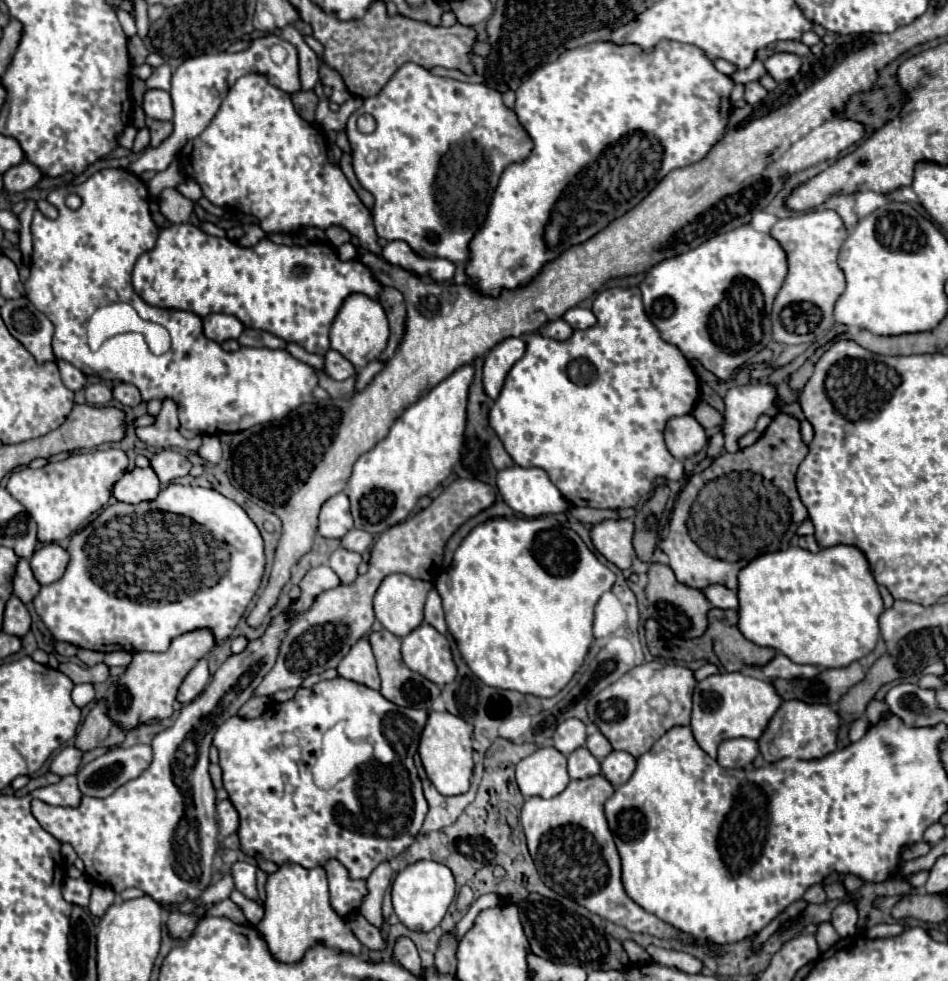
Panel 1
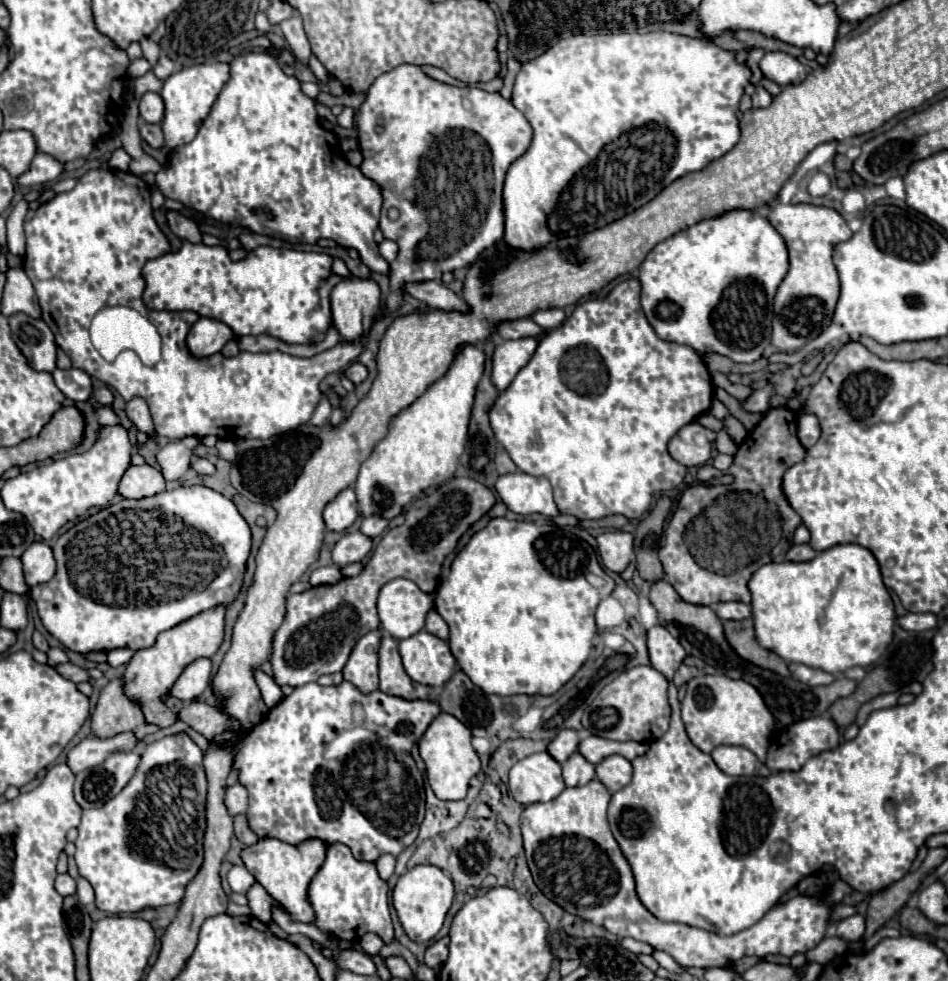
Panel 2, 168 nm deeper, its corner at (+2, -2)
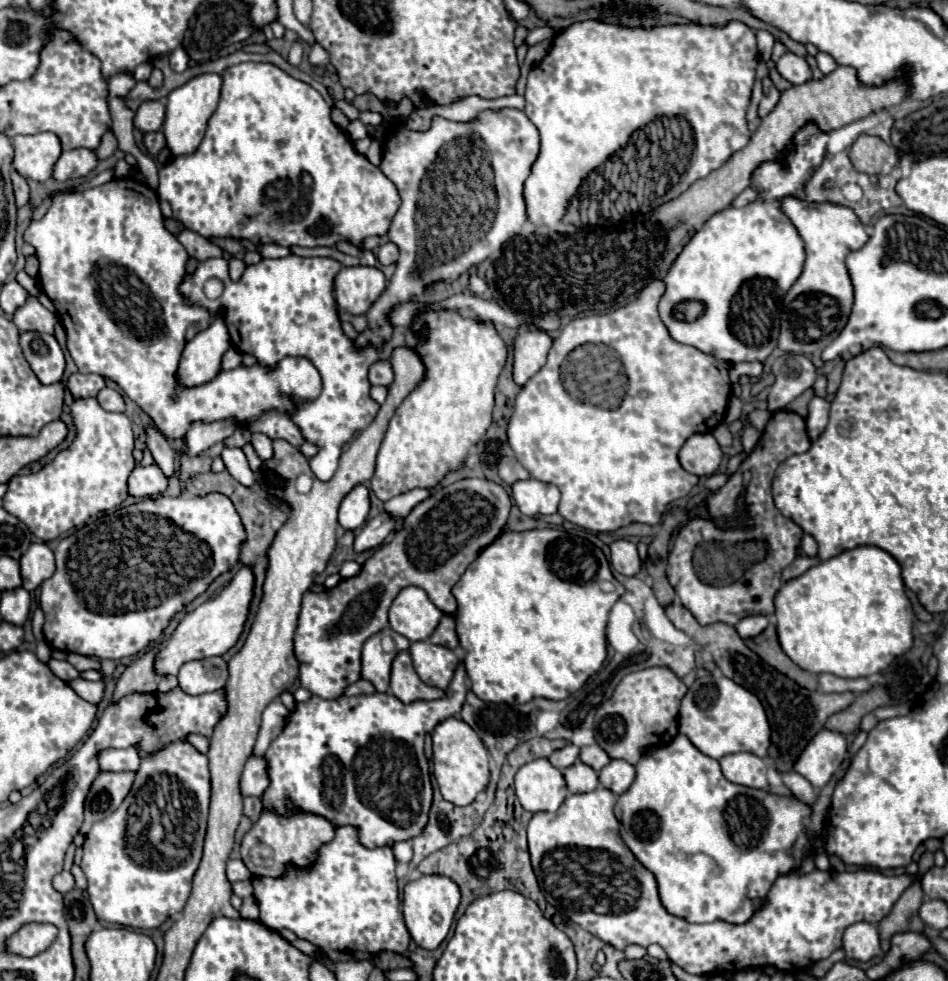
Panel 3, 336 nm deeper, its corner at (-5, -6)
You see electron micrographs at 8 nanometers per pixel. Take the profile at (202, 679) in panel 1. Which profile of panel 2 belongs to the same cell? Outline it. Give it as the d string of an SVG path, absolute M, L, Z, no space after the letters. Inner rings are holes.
M197 658L177 678L177 682L171 688L171 696L179 698L183 702L191 702L203 694L203 690L209 684L209 678L211 678L211 660Z

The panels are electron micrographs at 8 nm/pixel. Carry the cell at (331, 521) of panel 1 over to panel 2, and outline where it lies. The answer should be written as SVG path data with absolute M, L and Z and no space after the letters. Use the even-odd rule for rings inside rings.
M351 488L339 492L323 510L325 528L333 532L347 530L357 520L357 498Z

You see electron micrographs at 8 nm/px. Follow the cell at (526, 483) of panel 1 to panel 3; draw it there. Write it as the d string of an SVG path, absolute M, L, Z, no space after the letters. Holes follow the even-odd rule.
M524 480L512 486L514 504L520 508L522 514L534 516L548 516L554 514L560 502L560 490L554 484L546 484L540 480Z

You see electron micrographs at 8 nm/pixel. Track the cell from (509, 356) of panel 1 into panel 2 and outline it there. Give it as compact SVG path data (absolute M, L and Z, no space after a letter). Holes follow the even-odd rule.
M535 338L505 340L503 344L495 346L491 380L493 380L493 384L497 384L499 392L503 392L511 384L515 374L529 362L535 348L537 348Z

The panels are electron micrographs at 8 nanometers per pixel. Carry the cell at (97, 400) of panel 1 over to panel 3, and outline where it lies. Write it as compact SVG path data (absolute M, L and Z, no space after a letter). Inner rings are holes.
M104 388L98 392L98 402L108 412L124 412L124 398L114 388Z

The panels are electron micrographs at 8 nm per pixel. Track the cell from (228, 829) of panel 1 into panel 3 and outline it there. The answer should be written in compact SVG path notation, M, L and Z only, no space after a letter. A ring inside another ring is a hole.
M250 756L244 764L240 790L244 796L262 796L268 788L268 762L264 756Z

